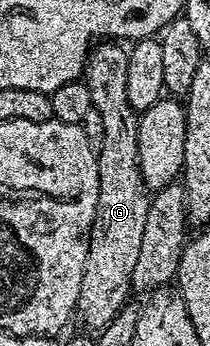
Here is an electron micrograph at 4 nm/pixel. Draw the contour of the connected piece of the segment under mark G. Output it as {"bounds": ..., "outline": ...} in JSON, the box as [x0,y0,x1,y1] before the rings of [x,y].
{"bounds":[76,42,151,330],"outline":[[[98,42],[91,47],[84,69],[84,83],[92,94],[92,106],[104,122],[104,142],[97,149],[99,198],[76,309],[77,319],[82,319],[93,330],[108,327],[131,297],[132,270],[139,257],[145,214],[151,199],[142,180],[137,152],[139,113],[128,102],[129,57],[129,51],[121,43]]]}

